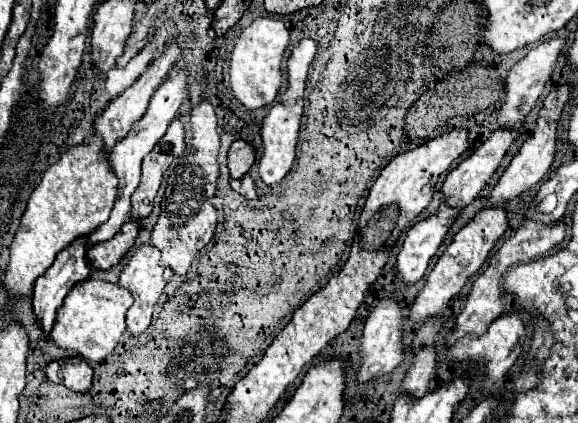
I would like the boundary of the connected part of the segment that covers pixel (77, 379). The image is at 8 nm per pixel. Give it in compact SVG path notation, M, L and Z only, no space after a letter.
M67 357L59 361L51 361L45 367L45 375L49 381L57 385L65 385L71 391L89 391L93 369L81 357Z

